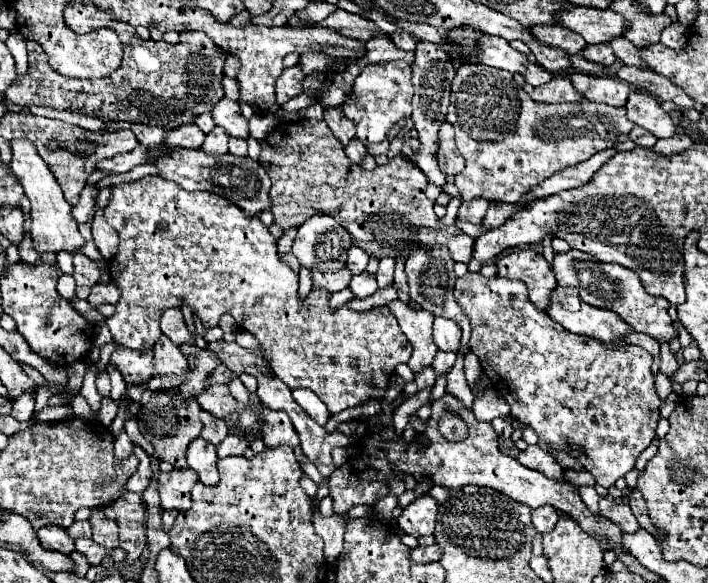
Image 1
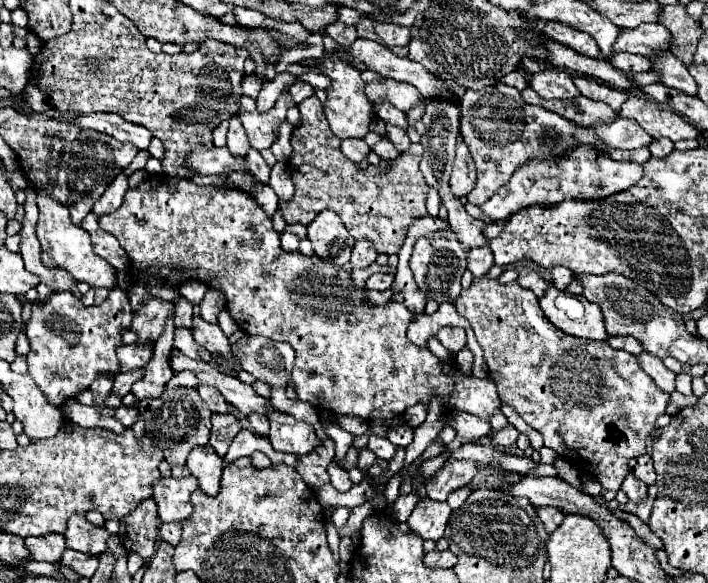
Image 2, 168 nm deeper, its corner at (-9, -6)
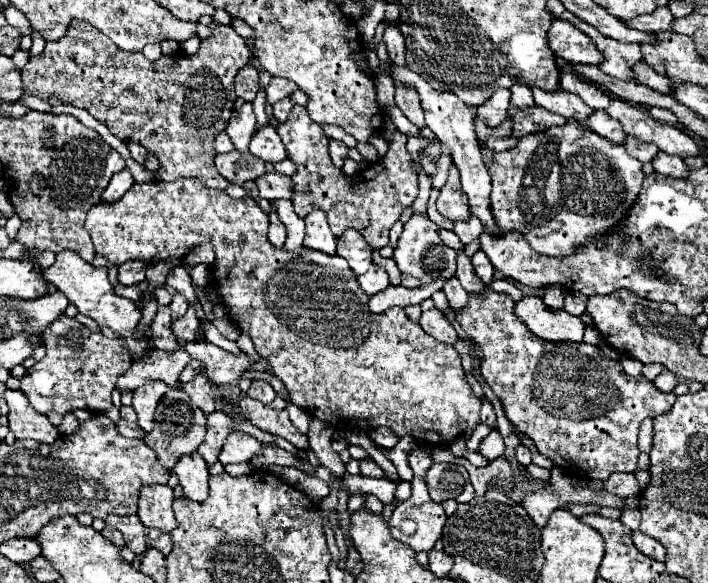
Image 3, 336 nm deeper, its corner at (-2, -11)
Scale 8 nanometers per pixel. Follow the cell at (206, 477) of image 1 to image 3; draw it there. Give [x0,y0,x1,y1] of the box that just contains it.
[173,453,209,501]

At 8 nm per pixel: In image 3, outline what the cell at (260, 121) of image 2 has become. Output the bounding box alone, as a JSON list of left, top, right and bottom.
[249,125,287,163]

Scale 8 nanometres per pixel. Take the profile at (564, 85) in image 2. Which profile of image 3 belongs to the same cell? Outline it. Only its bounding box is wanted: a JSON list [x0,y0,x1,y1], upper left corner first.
[533,89,591,121]

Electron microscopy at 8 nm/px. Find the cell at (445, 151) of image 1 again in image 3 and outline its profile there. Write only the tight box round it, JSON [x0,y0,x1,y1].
[437,165,469,221]

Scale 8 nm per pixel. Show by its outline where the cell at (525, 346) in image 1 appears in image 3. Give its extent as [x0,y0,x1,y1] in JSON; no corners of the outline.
[457,287,675,481]

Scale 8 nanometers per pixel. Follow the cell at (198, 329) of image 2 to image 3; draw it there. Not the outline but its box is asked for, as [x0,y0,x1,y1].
[171,307,199,341]

